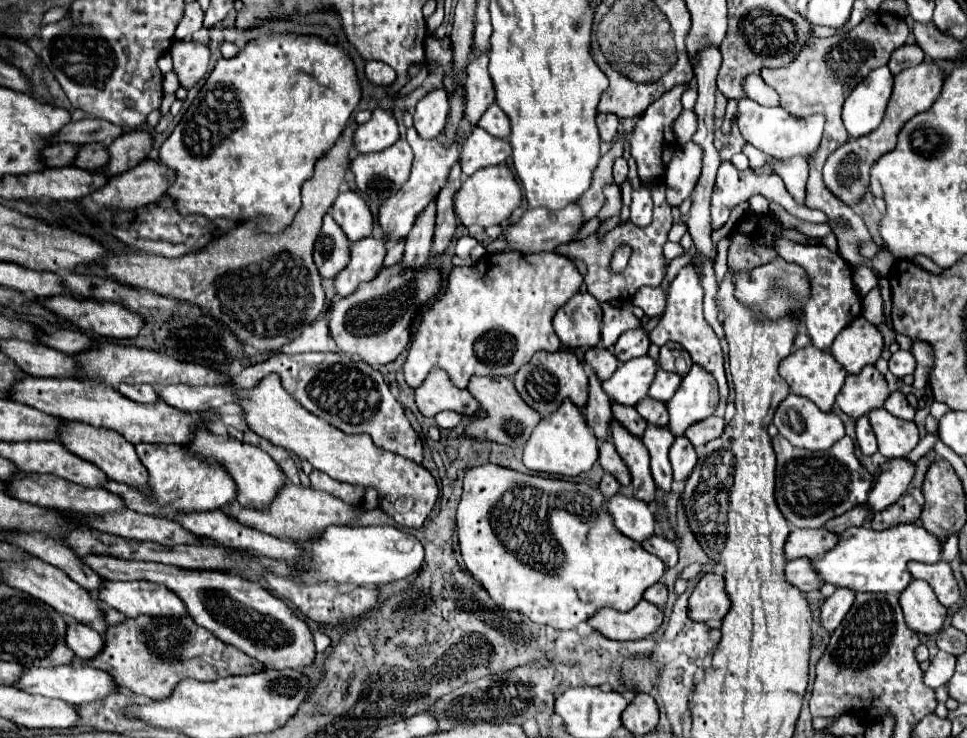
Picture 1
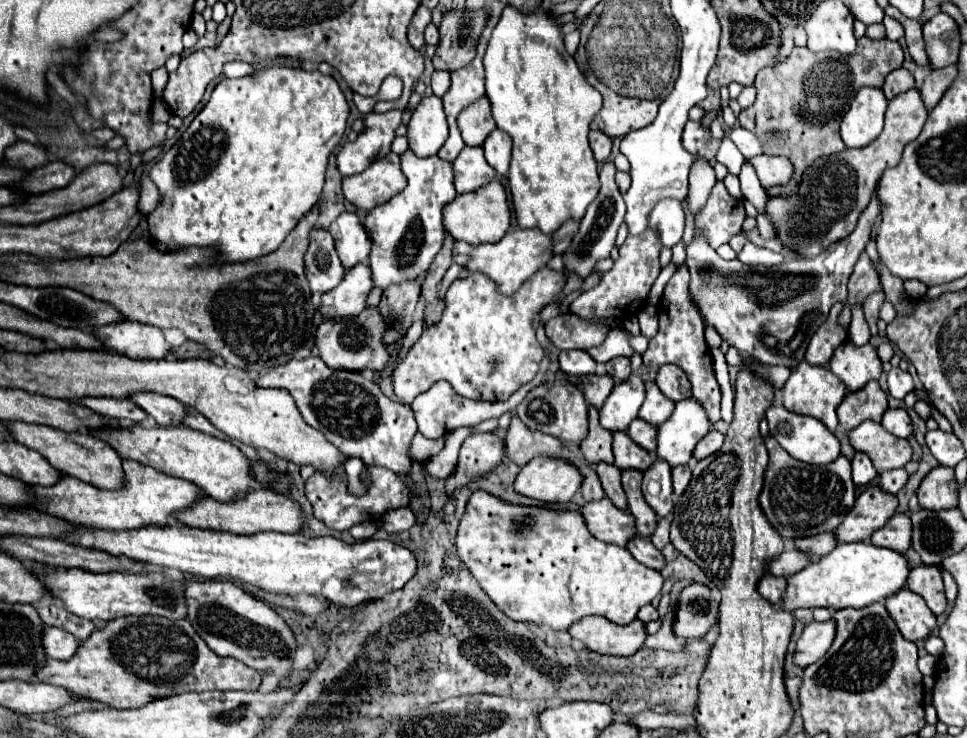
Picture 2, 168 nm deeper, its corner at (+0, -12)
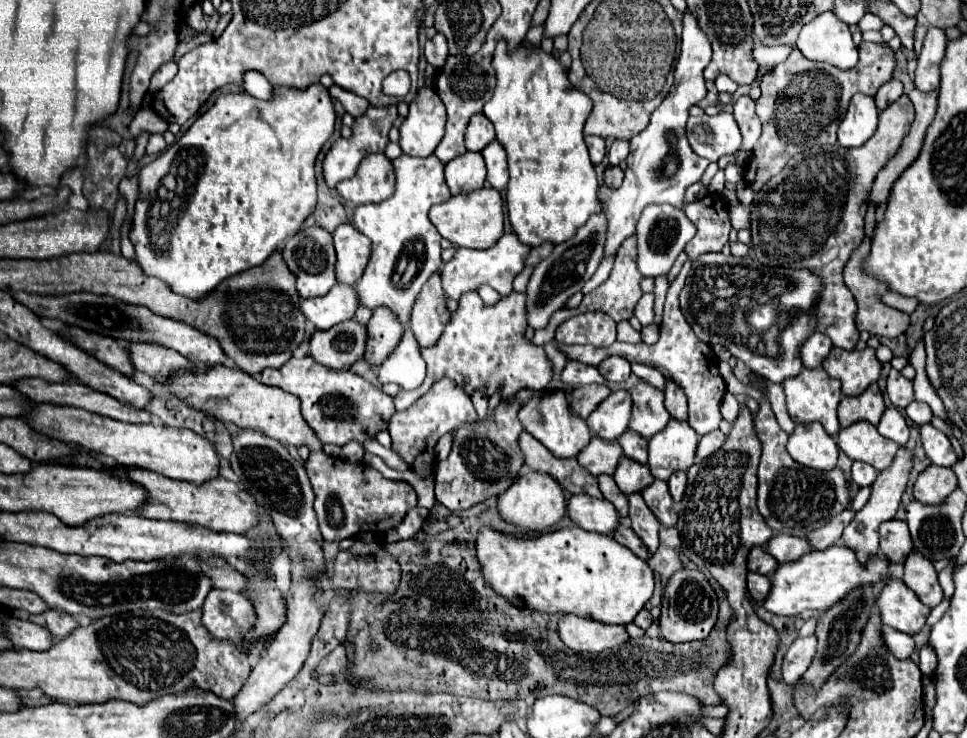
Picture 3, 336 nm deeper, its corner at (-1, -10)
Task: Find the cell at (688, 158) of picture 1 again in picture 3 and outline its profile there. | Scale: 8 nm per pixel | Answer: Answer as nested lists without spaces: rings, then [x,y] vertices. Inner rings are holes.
[[[651,204],[643,210],[639,222],[637,222],[637,244],[639,244],[639,272],[643,276],[657,278],[661,274],[667,274],[685,248],[685,244],[695,236],[695,226],[689,222],[685,212],[677,210],[669,204]]]

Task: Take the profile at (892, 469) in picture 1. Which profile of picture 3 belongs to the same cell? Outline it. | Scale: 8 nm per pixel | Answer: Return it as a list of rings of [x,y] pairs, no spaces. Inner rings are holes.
[[[847,508],[847,510],[843,510],[841,514],[837,514],[835,518],[831,518],[831,522],[825,524],[823,528],[813,530],[813,532],[807,536],[807,540],[809,540],[811,546],[813,546],[813,550],[823,550],[823,548],[829,548],[829,546],[837,544],[837,542],[841,540],[841,534],[843,534],[845,526],[853,520],[853,514],[855,514],[855,512],[853,512],[851,508]]]

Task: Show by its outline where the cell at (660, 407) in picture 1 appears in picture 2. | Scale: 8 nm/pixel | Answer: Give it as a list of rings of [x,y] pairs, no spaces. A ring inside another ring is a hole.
[[[634,420],[628,426],[628,436],[644,450],[654,454],[654,444],[656,444],[656,428],[650,428],[650,424],[642,424],[642,420]]]

